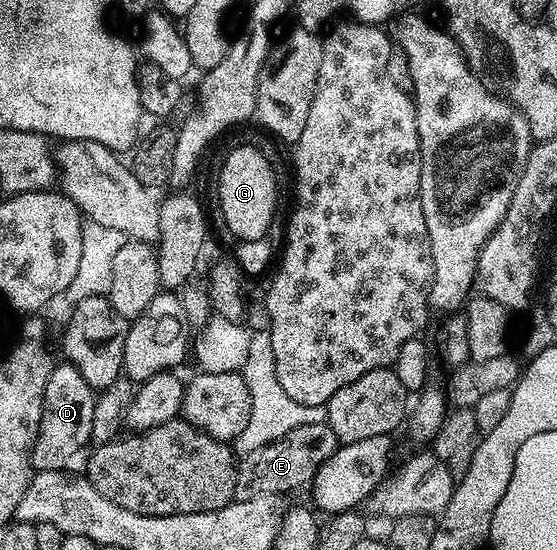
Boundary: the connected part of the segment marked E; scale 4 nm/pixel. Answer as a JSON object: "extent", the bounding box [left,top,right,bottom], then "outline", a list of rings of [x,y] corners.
{"extent":[235,422,337,497],"outline":[[[326,422],[295,427],[277,441],[253,449],[238,460],[235,492],[254,497],[259,494],[287,493],[301,486],[304,488],[315,478],[320,465],[329,461],[329,457],[333,457],[336,446],[337,440],[333,429],[329,429]]]}

